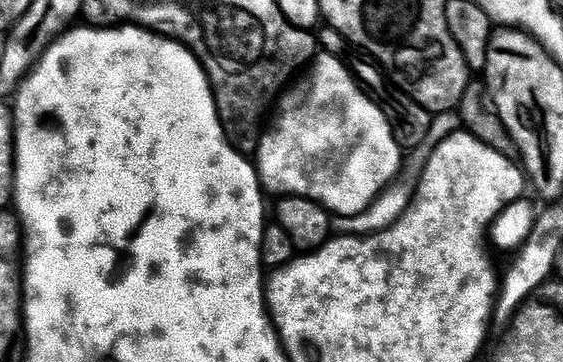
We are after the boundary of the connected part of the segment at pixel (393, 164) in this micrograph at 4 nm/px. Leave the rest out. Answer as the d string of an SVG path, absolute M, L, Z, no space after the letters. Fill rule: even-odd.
M330 53L316 54L313 62L306 68L303 80L299 84L288 86L286 90L280 94L277 100L277 108L279 112L275 115L275 120L271 123L271 128L264 130L258 136L257 144L259 143L259 159L257 158L257 170L259 173L259 182L268 192L276 191L276 196L299 196L305 199L311 199L318 203L320 207L324 207L328 212L334 213L336 216L340 215L360 215L371 203L374 203L375 198L387 190L391 179L399 171L399 166L403 163L403 155L405 155L404 148L399 146L399 142L393 137L389 121L385 121L385 113L381 113L381 109L377 109L374 101L367 96L366 91L355 82L355 76L343 64L344 60L338 55Z

